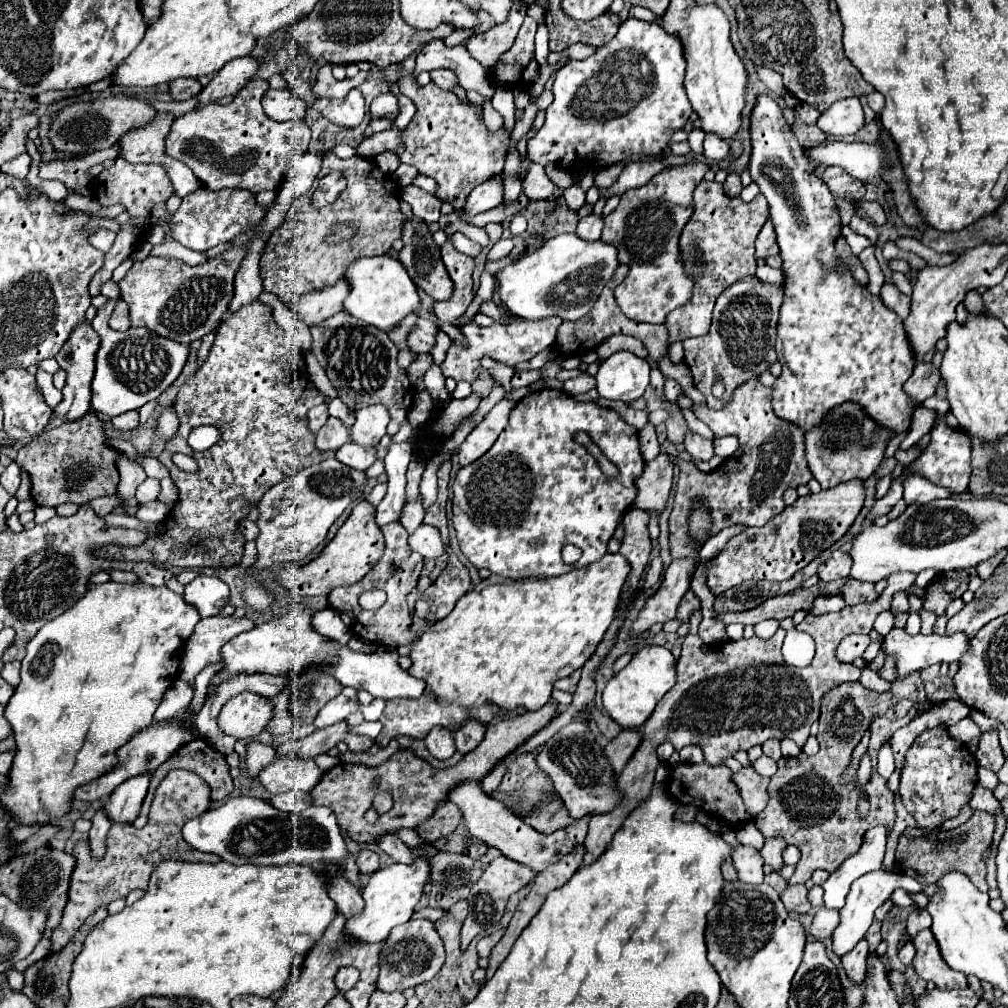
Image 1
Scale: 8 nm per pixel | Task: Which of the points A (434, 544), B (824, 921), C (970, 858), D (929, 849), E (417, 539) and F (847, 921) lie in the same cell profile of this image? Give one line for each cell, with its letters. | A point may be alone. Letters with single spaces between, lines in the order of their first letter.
A E
B
C D
F

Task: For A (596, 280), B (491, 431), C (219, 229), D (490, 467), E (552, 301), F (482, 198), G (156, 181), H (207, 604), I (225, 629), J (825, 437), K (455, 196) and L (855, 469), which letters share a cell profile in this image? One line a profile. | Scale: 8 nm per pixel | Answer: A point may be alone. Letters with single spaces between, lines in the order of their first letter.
A E
B
C
D
F
G
H
I
J L
K

